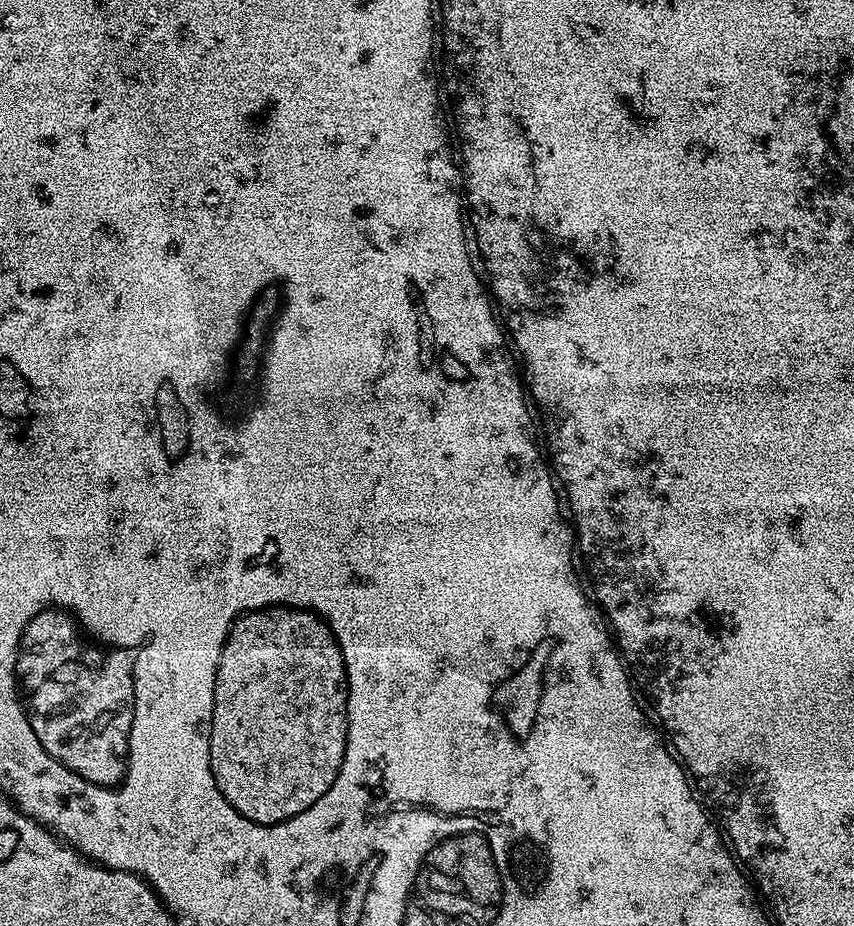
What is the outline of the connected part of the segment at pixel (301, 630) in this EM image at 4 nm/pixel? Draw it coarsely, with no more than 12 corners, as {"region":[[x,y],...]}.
{"region":[[308,609],[241,616],[210,730],[255,824],[302,814],[348,737],[342,650]]}

